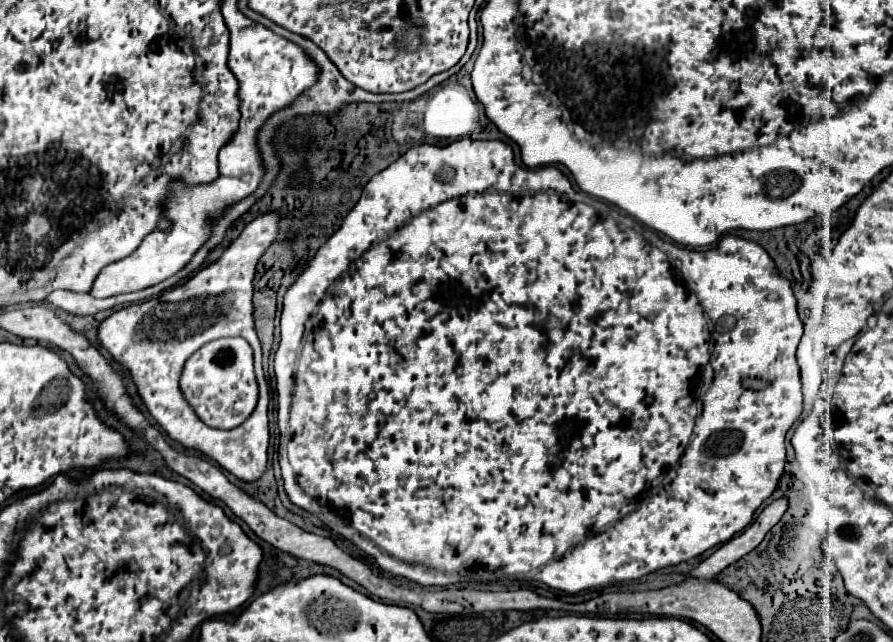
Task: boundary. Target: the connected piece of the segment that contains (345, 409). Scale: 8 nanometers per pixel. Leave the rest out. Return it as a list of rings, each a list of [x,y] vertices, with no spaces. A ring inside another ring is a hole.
[[[459,139],[459,141],[453,141],[453,143],[449,143],[449,145],[445,145],[445,147],[437,147],[437,145],[427,145],[427,143],[425,143],[425,145],[417,145],[417,147],[411,147],[411,149],[409,149],[409,151],[407,151],[407,153],[405,153],[405,155],[401,155],[401,157],[399,157],[399,159],[397,159],[397,161],[395,161],[395,163],[393,163],[393,165],[389,165],[389,167],[387,167],[387,169],[385,169],[385,171],[381,171],[381,173],[377,173],[377,175],[375,175],[375,177],[373,177],[373,179],[371,179],[371,181],[369,181],[369,183],[367,183],[367,185],[365,185],[365,189],[363,189],[363,193],[361,193],[361,199],[359,199],[359,201],[357,201],[357,205],[355,205],[355,207],[353,207],[353,209],[351,209],[351,211],[349,211],[349,215],[347,215],[347,217],[345,217],[345,219],[343,219],[343,225],[341,225],[341,227],[339,227],[339,229],[337,229],[337,231],[335,231],[335,233],[333,233],[333,235],[331,235],[331,237],[329,237],[329,241],[327,241],[327,243],[325,243],[325,245],[323,245],[323,247],[321,247],[321,249],[319,249],[319,251],[317,251],[317,253],[315,253],[315,257],[313,257],[313,259],[311,259],[311,261],[309,261],[309,265],[307,265],[307,267],[305,267],[305,271],[303,271],[303,273],[301,273],[301,275],[299,275],[299,277],[297,277],[297,281],[295,281],[295,283],[299,283],[299,285],[301,285],[301,287],[295,287],[295,293],[293,293],[293,285],[291,285],[291,287],[289,287],[289,289],[287,289],[287,293],[285,293],[285,299],[283,299],[283,311],[281,311],[281,318],[280,318],[280,341],[279,341],[279,349],[277,349],[277,351],[276,351],[276,353],[275,353],[275,356],[274,356],[274,363],[273,363],[273,367],[274,367],[274,372],[275,372],[275,378],[276,378],[276,390],[277,390],[277,396],[278,396],[278,397],[277,397],[277,399],[278,399],[278,410],[277,410],[277,424],[278,424],[278,429],[279,429],[279,432],[280,432],[280,437],[279,437],[279,440],[280,440],[280,443],[279,443],[279,447],[278,447],[278,450],[277,450],[277,452],[278,452],[278,456],[279,456],[279,457],[278,457],[278,459],[279,459],[279,463],[280,463],[280,467],[281,467],[281,473],[282,473],[282,477],[283,477],[283,481],[284,481],[284,489],[285,489],[285,493],[287,493],[287,495],[289,495],[289,499],[291,499],[291,501],[293,501],[293,503],[295,503],[295,505],[297,505],[297,507],[301,507],[301,509],[305,509],[305,511],[309,511],[309,513],[312,513],[312,514],[315,514],[315,515],[318,515],[318,514],[319,514],[319,512],[322,512],[322,507],[325,507],[325,511],[329,511],[329,515],[337,515],[337,519],[341,519],[341,523],[345,523],[345,527],[347,527],[347,531],[345,531],[345,532],[342,532],[342,533],[343,533],[343,534],[342,534],[342,535],[343,535],[343,536],[344,536],[344,538],[346,538],[346,539],[348,539],[348,540],[350,540],[350,541],[351,541],[351,542],[352,542],[352,543],[353,543],[353,544],[354,544],[354,545],[355,545],[355,546],[356,546],[356,547],[357,547],[357,548],[358,548],[358,549],[363,549],[363,551],[365,551],[365,553],[367,553],[367,555],[371,555],[371,557],[375,557],[375,561],[377,561],[377,563],[379,563],[379,567],[381,567],[381,569],[385,569],[385,571],[387,571],[387,573],[391,573],[391,575],[399,575],[399,577],[405,577],[405,579],[409,579],[409,581],[415,581],[415,583],[417,583],[417,584],[419,584],[419,585],[421,585],[421,586],[429,586],[429,587],[433,587],[433,586],[449,586],[449,585],[452,585],[452,584],[456,584],[456,583],[459,583],[459,582],[460,582],[460,581],[461,581],[461,575],[462,575],[462,581],[465,581],[465,580],[469,580],[469,579],[470,579],[470,580],[472,580],[472,579],[476,579],[476,578],[477,578],[477,577],[478,577],[478,578],[479,578],[479,580],[480,580],[480,579],[481,579],[481,581],[487,581],[487,582],[494,582],[494,581],[500,581],[500,580],[503,580],[503,579],[509,579],[509,580],[524,580],[524,581],[538,581],[538,582],[542,582],[542,583],[545,583],[545,585],[549,585],[549,588],[550,588],[550,589],[553,589],[553,590],[556,590],[556,591],[561,591],[561,592],[564,592],[564,593],[566,593],[566,594],[578,594],[578,593],[579,593],[579,592],[583,592],[583,591],[586,591],[586,590],[590,590],[590,589],[596,589],[596,588],[602,588],[602,587],[605,587],[605,586],[607,586],[607,585],[609,585],[609,584],[611,584],[611,583],[621,583],[621,582],[625,582],[625,581],[631,581],[631,580],[638,580],[638,579],[639,579],[639,577],[643,577],[643,575],[647,575],[647,573],[653,573],[653,571],[657,571],[657,569],[663,569],[663,567],[669,567],[669,565],[677,565],[677,563],[683,563],[683,561],[687,561],[687,559],[693,559],[693,557],[697,557],[697,555],[701,555],[701,553],[703,553],[703,551],[707,551],[707,549],[711,549],[711,547],[715,547],[715,545],[719,545],[719,543],[725,543],[725,541],[729,541],[729,539],[731,539],[731,537],[733,537],[733,535],[735,535],[735,533],[739,533],[739,531],[743,531],[743,529],[745,529],[745,527],[747,527],[747,525],[749,525],[749,523],[751,523],[751,519],[753,519],[753,513],[755,513],[755,511],[757,511],[757,507],[759,507],[759,505],[761,505],[761,503],[763,503],[763,501],[765,501],[765,499],[767,499],[767,497],[769,497],[769,495],[771,495],[771,493],[773,493],[773,491],[775,491],[775,487],[777,487],[777,481],[779,481],[779,477],[781,477],[781,475],[783,475],[783,467],[785,467],[785,435],[787,435],[787,431],[789,431],[789,427],[791,427],[791,425],[793,425],[793,423],[795,423],[795,421],[797,421],[797,419],[799,419],[799,415],[801,415],[801,413],[803,413],[803,395],[801,395],[801,379],[799,379],[799,365],[797,365],[797,359],[795,359],[795,351],[797,351],[797,345],[799,345],[799,341],[801,341],[801,335],[803,335],[803,323],[801,323],[801,319],[799,319],[799,313],[797,313],[797,301],[795,301],[795,295],[793,295],[793,289],[791,289],[791,283],[789,283],[789,281],[787,281],[787,279],[783,279],[783,277],[781,277],[781,275],[777,275],[777,269],[775,269],[775,263],[773,263],[773,259],[771,259],[771,257],[769,257],[769,255],[767,255],[767,251],[765,251],[765,249],[763,249],[763,247],[761,247],[761,245],[757,245],[757,243],[753,243],[753,241],[745,241],[745,239],[741,239],[741,237],[735,237],[735,235],[725,235],[725,237],[723,237],[723,239],[721,239],[721,241],[719,241],[719,245],[715,245],[715,247],[711,247],[711,249],[707,249],[707,251],[693,251],[693,249],[685,249],[685,247],[677,247],[677,245],[673,245],[673,243],[671,243],[671,253],[669,253],[669,251],[667,251],[667,249],[663,249],[663,251],[665,251],[665,253],[663,253],[663,251],[661,251],[661,249],[657,249],[657,245],[653,245],[653,243],[651,243],[651,241],[647,241],[647,239],[645,239],[645,237],[643,237],[643,235],[641,235],[641,233],[637,233],[637,231],[635,231],[635,229],[633,229],[633,227],[629,227],[629,225],[627,225],[627,217],[621,217],[621,215],[617,215],[617,213],[611,213],[611,215],[607,215],[607,217],[603,217],[603,215],[601,215],[601,213],[599,213],[599,211],[597,211],[597,209],[595,209],[595,207],[593,207],[593,205],[591,205],[591,203],[585,203],[585,201],[575,201],[575,203],[571,203],[571,205],[567,205],[567,203],[561,203],[561,197],[559,197],[559,195],[555,195],[555,191],[573,191],[573,187],[571,187],[571,181],[569,181],[569,179],[567,179],[567,177],[565,177],[565,175],[563,175],[563,173],[561,173],[561,171],[559,171],[559,169],[557,169],[557,167],[543,167],[543,169],[535,169],[535,171],[531,171],[531,169],[523,169],[523,167],[517,167],[517,163],[515,163],[515,161],[513,161],[513,151],[511,151],[511,147],[509,147],[509,145],[507,145],[507,143],[503,143],[503,141],[473,141],[473,139]],[[361,319],[365,319],[365,321],[369,321],[369,325],[367,325],[367,327],[363,327],[363,329],[361,329]],[[709,319],[710,319],[710,320],[711,320],[711,321],[713,321],[713,323],[715,323],[715,333],[713,333],[713,339],[715,339],[715,349],[714,349],[714,341],[713,341],[713,340],[711,340],[711,341],[710,341],[710,346],[709,346]],[[709,359],[711,359],[711,367],[713,367],[713,371],[715,371],[715,377],[713,377],[713,383],[711,383],[711,387],[709,387],[709,391],[707,391],[707,393],[705,393],[705,397],[703,397],[703,395],[701,395],[701,379],[703,379],[703,367],[705,367],[705,365],[707,365],[707,363],[709,363]],[[335,457],[339,457],[339,463],[335,463],[335,461],[333,461],[333,459],[335,459]]]

